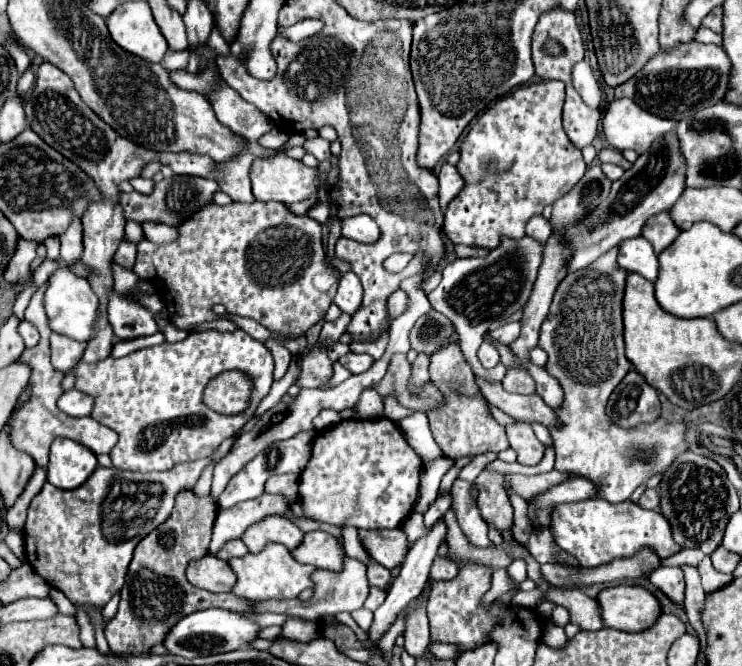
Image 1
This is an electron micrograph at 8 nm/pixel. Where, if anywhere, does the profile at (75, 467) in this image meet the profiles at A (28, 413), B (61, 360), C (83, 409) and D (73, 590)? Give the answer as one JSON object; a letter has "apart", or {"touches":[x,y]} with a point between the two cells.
{"A":{"touches":[69,439]},"B":"apart","C":"apart","D":{"touches":[71,489]}}

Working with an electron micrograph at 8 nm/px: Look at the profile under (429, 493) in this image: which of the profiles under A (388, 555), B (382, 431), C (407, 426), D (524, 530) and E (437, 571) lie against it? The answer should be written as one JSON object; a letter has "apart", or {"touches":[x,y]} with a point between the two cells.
{"A":"apart","B":{"touches":[418,487]},"C":{"touches":[433,461]},"D":"apart","E":"apart"}

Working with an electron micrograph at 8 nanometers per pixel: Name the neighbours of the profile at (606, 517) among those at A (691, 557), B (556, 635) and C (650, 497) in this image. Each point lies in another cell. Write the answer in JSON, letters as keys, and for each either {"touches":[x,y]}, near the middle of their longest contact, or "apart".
{"A":{"touches":[673,554]},"B":"apart","C":{"touches":[646,508]}}

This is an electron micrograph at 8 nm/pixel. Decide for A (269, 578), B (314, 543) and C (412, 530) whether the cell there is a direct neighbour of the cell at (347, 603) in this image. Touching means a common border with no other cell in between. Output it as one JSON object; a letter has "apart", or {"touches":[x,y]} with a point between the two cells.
{"A":{"touches":[274,599]},"B":{"touches":[332,569]},"C":"apart"}

